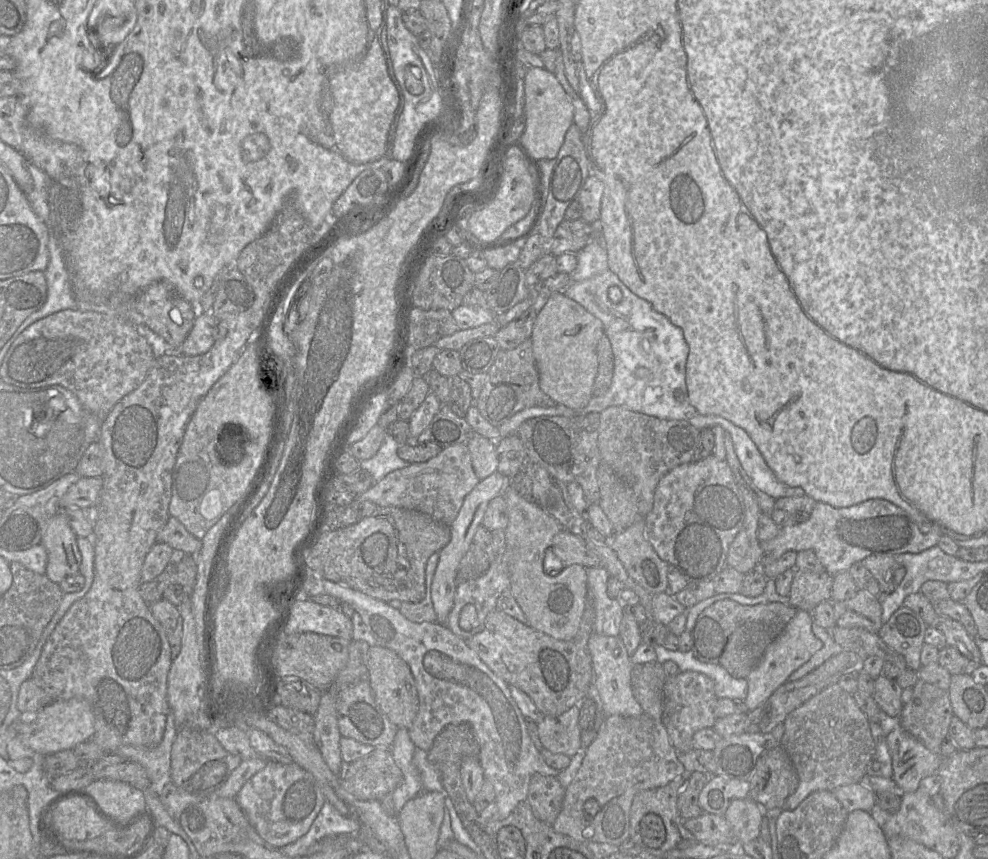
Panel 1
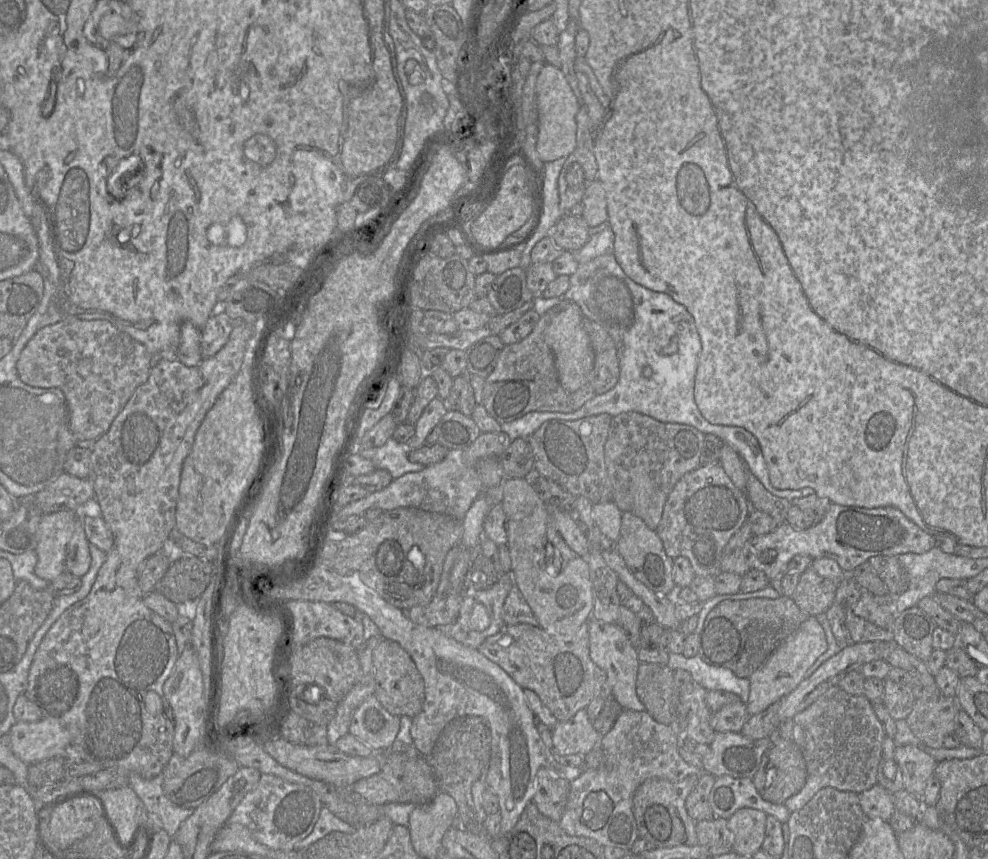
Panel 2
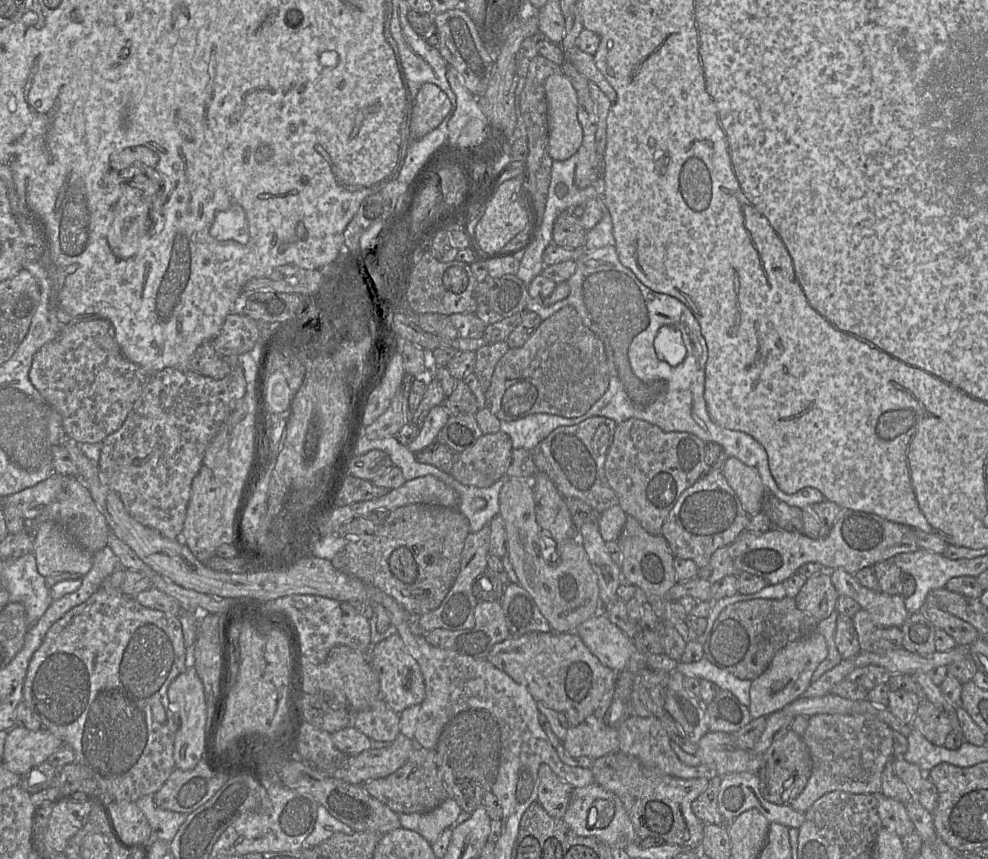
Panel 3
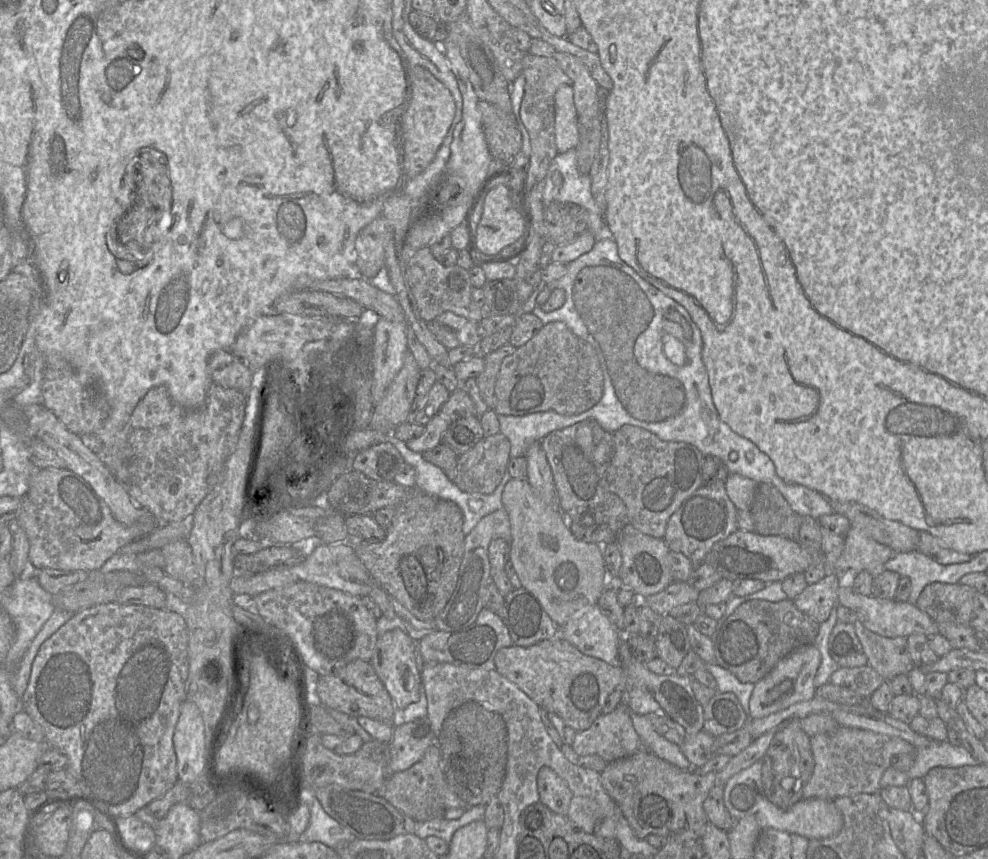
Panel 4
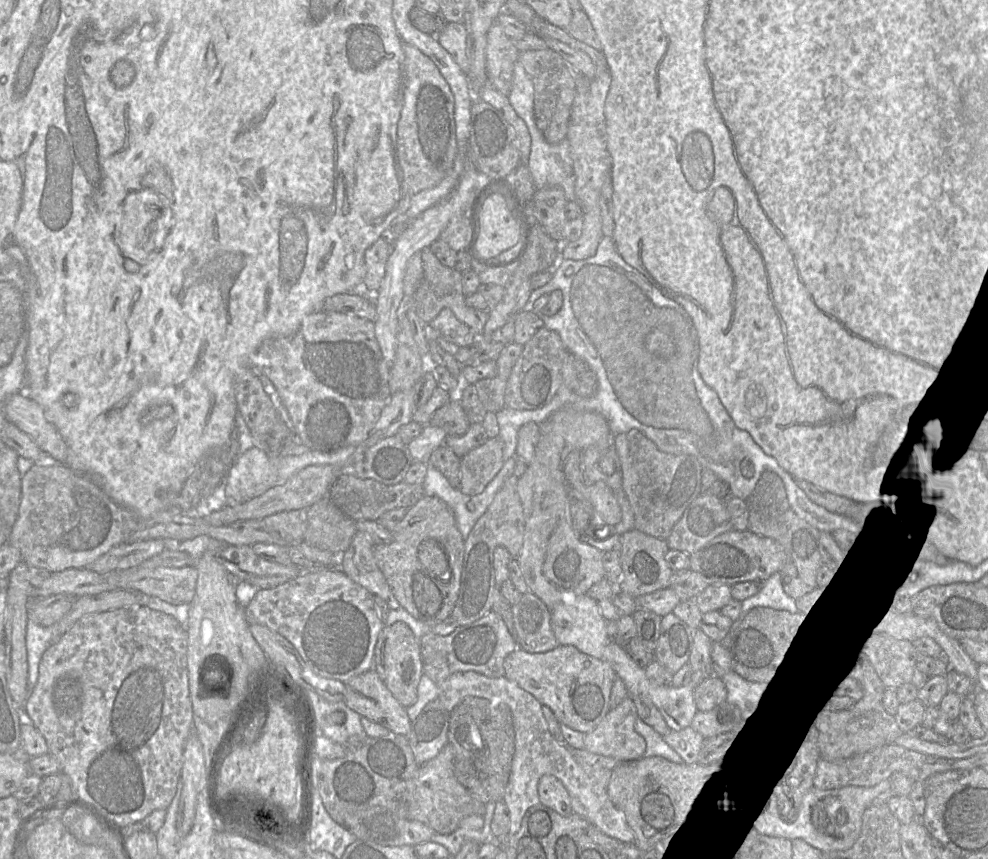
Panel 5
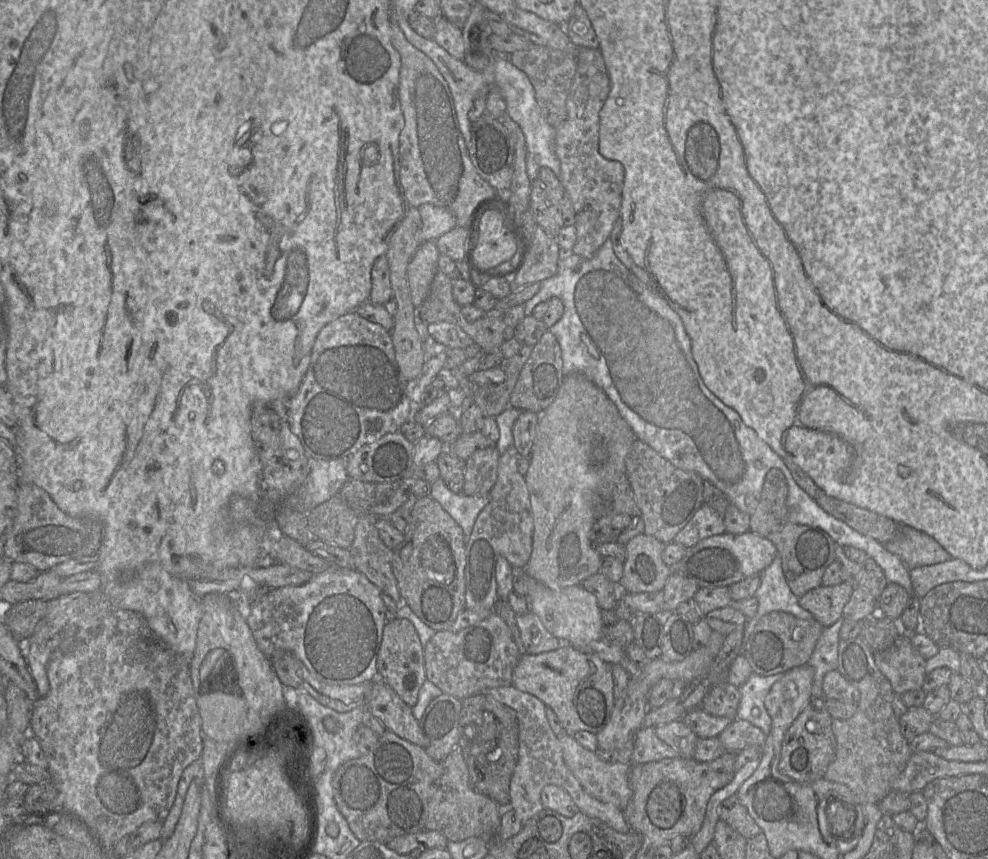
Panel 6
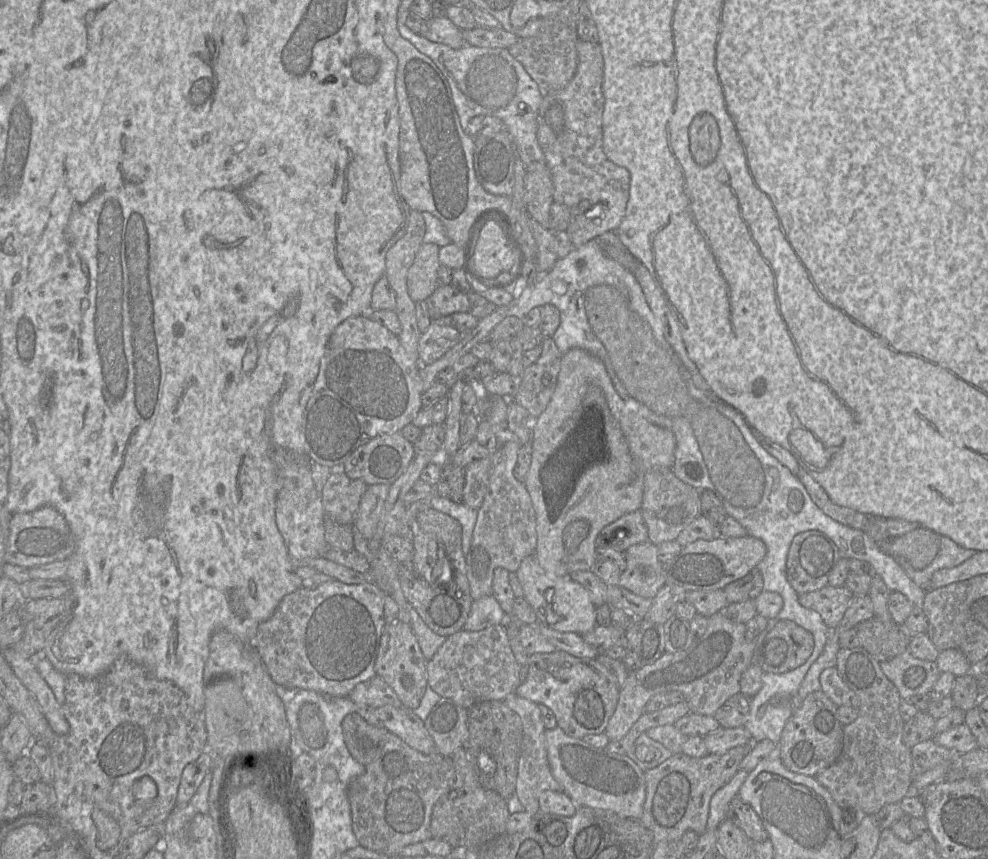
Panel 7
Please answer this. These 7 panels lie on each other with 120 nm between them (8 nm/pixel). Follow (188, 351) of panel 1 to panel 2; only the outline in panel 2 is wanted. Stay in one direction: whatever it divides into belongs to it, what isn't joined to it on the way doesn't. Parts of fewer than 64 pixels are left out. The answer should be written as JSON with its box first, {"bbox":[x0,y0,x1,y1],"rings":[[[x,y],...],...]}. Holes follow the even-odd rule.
{"bbox":[201,313,235,359],"rings":[[[226,313],[211,315],[201,330],[201,354],[203,359],[214,356],[228,341],[235,326]]]}

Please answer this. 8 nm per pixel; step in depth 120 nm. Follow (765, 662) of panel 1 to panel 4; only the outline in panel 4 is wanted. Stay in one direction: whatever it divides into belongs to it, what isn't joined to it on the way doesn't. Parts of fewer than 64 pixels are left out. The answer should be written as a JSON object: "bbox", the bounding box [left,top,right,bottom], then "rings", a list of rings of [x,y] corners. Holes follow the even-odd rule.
{"bbox":[750,644,821,719],"rings":[[[814,644],[800,647],[782,658],[771,672],[755,684],[750,698],[750,719],[764,718],[816,695],[814,678],[821,664],[821,654]]]}

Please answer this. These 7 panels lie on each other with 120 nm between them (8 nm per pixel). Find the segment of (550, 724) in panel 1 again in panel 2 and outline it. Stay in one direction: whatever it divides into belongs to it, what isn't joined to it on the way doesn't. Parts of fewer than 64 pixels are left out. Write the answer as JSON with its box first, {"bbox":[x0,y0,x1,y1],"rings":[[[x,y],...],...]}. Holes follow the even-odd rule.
{"bbox":[551,709,602,756],"rings":[[[580,709],[570,720],[558,721],[551,730],[553,749],[562,756],[579,754],[585,756],[595,746],[600,746],[602,736],[594,729],[585,709]]]}

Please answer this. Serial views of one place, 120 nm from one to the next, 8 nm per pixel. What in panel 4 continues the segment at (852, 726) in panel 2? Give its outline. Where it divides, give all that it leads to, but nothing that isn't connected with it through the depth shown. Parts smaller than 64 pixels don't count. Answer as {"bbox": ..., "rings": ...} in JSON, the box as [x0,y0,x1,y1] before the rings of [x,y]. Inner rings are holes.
{"bbox":[803,726,915,800],"rings":[[[840,726],[833,733],[817,734],[810,741],[814,771],[803,791],[803,799],[834,800],[857,794],[880,793],[881,777],[891,767],[892,758],[899,754],[914,756],[915,752],[912,744],[899,737],[845,726]]]}

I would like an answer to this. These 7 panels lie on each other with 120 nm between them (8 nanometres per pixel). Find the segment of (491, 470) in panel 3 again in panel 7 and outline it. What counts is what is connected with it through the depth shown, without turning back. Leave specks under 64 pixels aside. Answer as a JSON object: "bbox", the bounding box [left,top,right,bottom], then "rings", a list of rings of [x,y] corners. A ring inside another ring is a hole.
{"bbox":[463,458,491,510],"rings":[[[491,458],[472,461],[465,468],[463,503],[478,510],[483,502],[490,477]]]}

